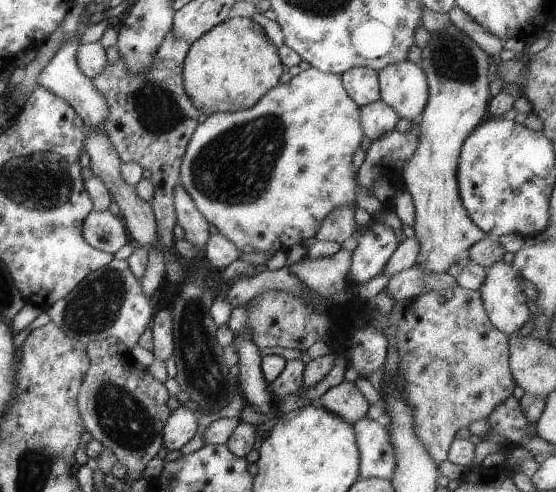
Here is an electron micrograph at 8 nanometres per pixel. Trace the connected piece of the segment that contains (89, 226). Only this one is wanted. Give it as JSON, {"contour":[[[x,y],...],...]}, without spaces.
{"contour":[[[92,208],[81,224],[85,242],[104,254],[113,255],[121,246],[130,242],[121,215],[111,214],[109,209],[95,212]]]}

